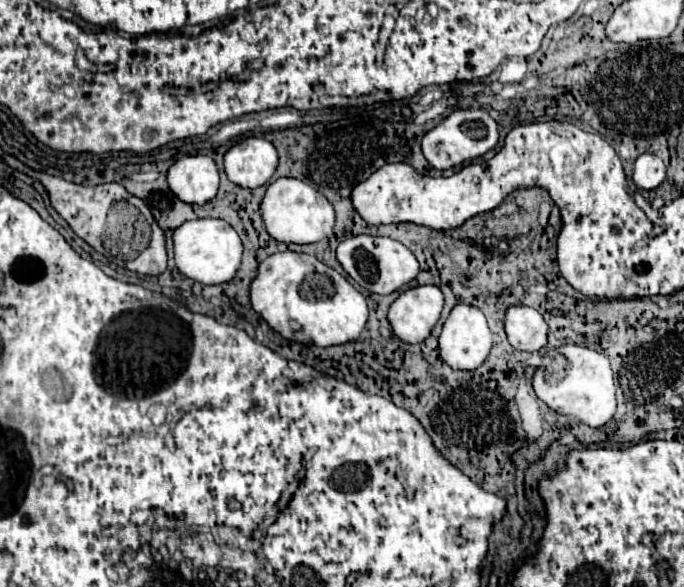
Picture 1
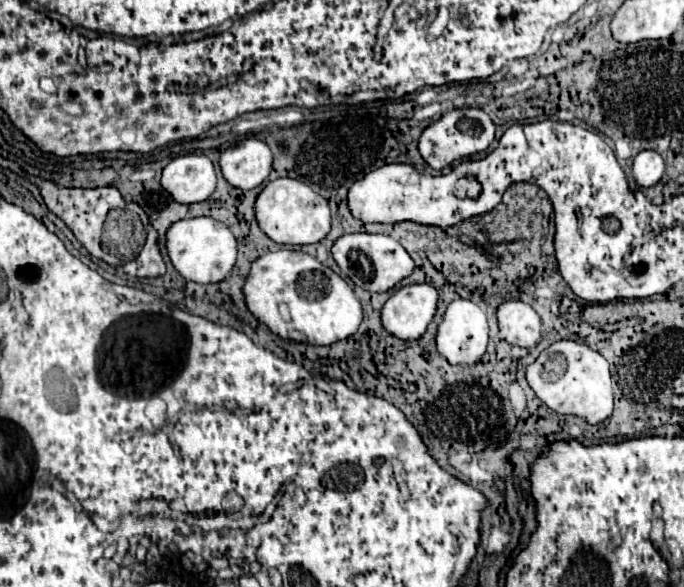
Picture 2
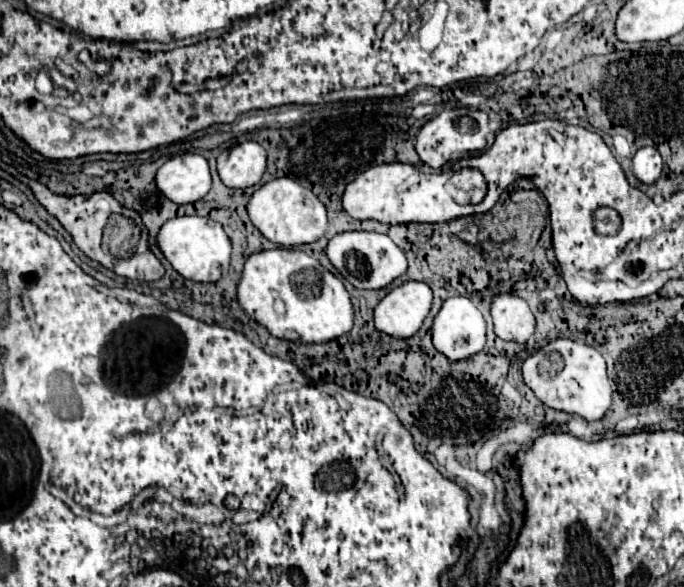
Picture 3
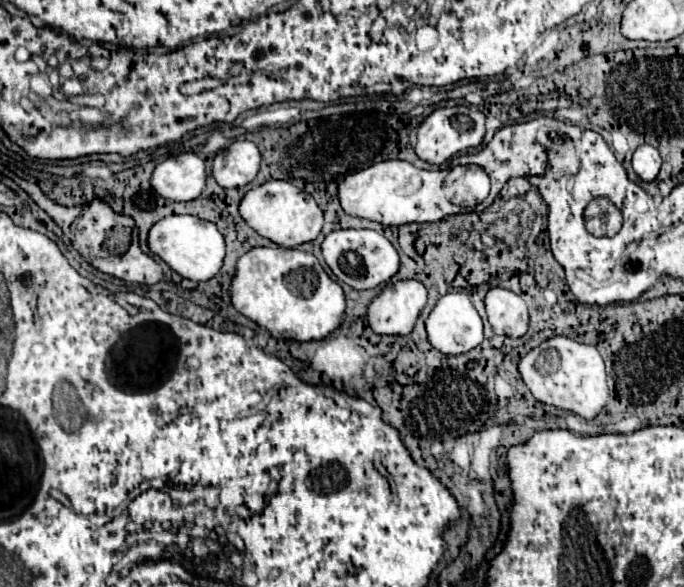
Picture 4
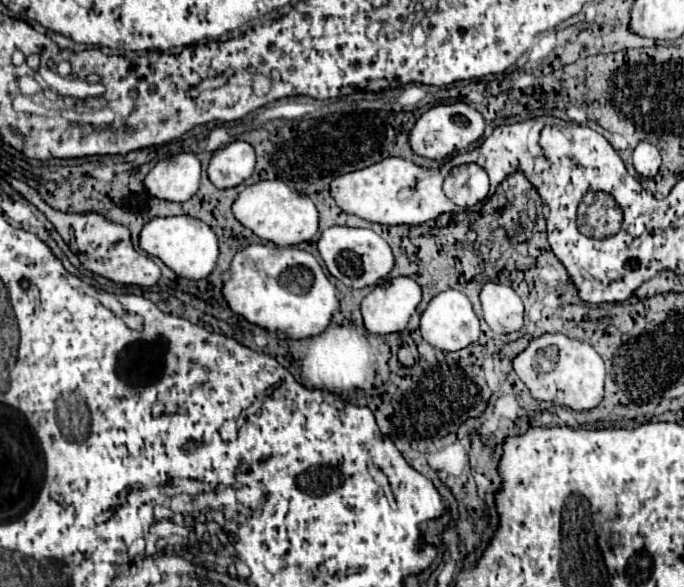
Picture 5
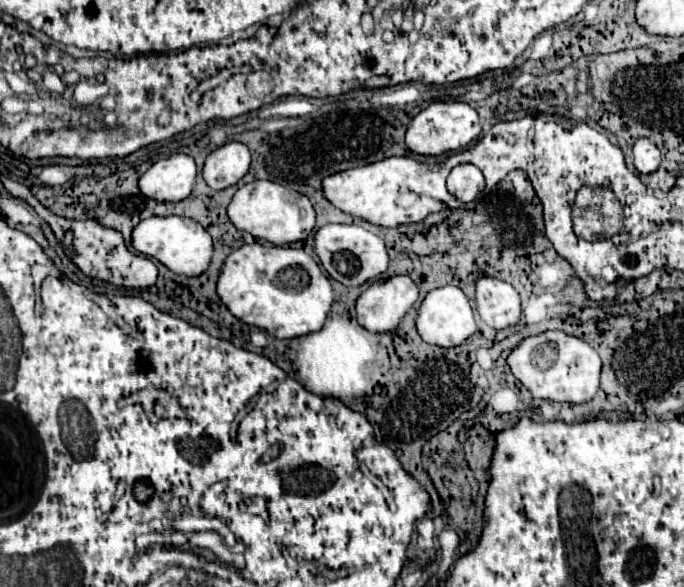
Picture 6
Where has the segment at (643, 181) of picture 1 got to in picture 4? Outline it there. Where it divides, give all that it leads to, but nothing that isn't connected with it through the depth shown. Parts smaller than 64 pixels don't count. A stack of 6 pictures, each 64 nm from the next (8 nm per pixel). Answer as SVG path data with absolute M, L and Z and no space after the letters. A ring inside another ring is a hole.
M650 144L638 146L636 152L634 152L634 158L632 158L632 168L644 182L652 182L658 176L658 170L660 170L658 150Z

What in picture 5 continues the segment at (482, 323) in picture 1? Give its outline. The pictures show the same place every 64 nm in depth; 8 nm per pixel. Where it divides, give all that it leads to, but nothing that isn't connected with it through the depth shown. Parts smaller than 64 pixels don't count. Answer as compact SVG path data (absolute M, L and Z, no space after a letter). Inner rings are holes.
M444 290L440 294L436 294L426 310L422 312L420 316L420 332L422 332L422 338L434 346L434 348L440 348L440 350L460 350L460 348L466 348L470 346L472 342L478 340L478 334L480 334L480 322L472 310L472 304L470 300L466 298L464 292L460 290Z

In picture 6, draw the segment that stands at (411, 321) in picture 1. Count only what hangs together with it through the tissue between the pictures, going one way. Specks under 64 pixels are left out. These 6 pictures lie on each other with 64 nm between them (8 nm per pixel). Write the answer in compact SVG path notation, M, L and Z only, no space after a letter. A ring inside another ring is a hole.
M390 276L372 282L356 300L358 324L370 332L390 332L418 298L418 288L408 276Z

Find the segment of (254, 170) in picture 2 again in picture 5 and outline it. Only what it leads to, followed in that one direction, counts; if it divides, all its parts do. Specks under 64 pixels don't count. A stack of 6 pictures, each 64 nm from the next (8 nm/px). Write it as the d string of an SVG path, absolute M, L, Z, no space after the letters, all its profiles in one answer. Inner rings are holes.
M230 142L216 150L208 164L208 178L216 188L232 188L254 172L256 156L248 142Z

